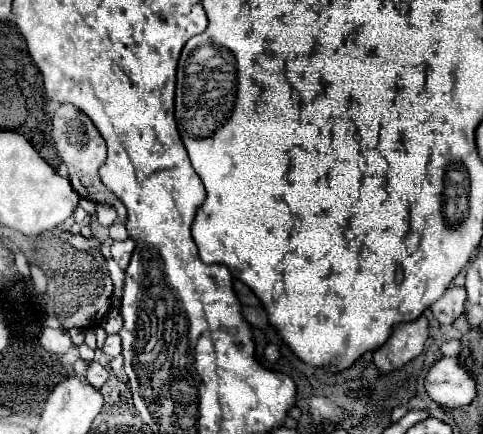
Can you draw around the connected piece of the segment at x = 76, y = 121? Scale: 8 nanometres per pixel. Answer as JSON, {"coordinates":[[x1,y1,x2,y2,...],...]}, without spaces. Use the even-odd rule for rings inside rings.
{"coordinates":[[61,105,55,111,51,121,53,121,53,131,51,131,53,133,53,141,55,141,55,147,59,151,59,157,63,159,63,163,69,169,69,181,71,181,73,189,81,197,113,205,117,215,119,215,117,219,125,221,125,215,127,215,125,205,101,183,101,177,99,177,99,165,105,161,105,139,101,137,101,133,93,125,93,121,83,111,79,111,73,105]]}

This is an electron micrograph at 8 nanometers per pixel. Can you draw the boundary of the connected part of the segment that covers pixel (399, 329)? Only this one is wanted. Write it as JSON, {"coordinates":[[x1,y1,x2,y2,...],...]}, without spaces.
{"coordinates":[[419,317,411,323,401,323,393,329,389,341,373,353,373,363,379,373,391,373,415,359,427,341,427,319]]}

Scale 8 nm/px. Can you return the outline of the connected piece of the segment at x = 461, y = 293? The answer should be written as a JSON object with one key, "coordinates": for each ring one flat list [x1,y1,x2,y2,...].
{"coordinates":[[449,287,441,299,437,299,431,305,431,313,435,315,435,319,441,325,449,325,453,323,457,317,463,315,463,307,467,301,467,293,465,287]]}

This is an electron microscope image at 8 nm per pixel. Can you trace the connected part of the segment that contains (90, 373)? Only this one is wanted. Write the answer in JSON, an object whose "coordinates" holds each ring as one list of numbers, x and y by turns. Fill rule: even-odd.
{"coordinates":[[93,361,93,363,89,363,89,367,87,367,85,379,87,379,87,383,91,383,95,389,99,389,99,387,107,381,107,369]]}

